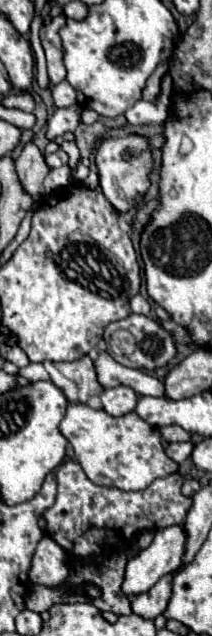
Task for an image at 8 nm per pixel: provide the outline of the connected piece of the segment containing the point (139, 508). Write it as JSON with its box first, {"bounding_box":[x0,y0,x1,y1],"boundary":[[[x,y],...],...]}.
{"bounding_box":[45,460,193,562],"boundary":[[[65,460],[57,470],[57,498],[55,504],[45,510],[47,520],[45,534],[51,536],[67,556],[103,562],[101,554],[105,546],[115,546],[121,538],[133,538],[143,530],[161,530],[173,524],[181,524],[193,506],[193,498],[181,492],[181,486],[191,480],[189,474],[173,472],[165,478],[157,478],[141,492],[123,492],[117,488],[105,488],[93,484],[77,460]]]}

